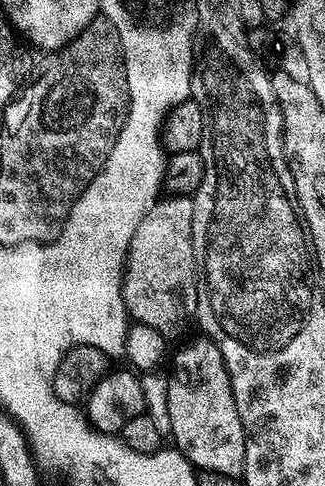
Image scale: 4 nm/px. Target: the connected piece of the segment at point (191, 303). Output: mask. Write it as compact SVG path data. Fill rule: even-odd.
M165 197L149 209L143 220L139 220L139 228L135 228L135 236L131 236L121 295L134 323L150 325L163 335L172 336L197 313L199 263L193 251L192 197Z

